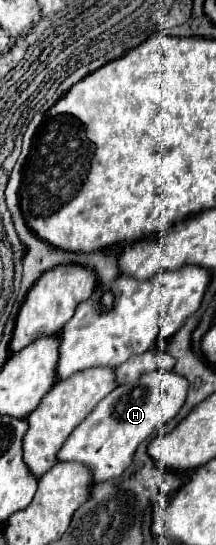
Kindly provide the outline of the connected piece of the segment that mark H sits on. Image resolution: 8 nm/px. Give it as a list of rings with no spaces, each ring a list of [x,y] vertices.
[[[156,370],[136,382],[116,386],[68,436],[58,450],[58,460],[76,460],[90,468],[92,484],[118,478],[132,462],[142,440],[146,440],[162,422],[172,420],[182,408],[188,392],[188,380],[174,372]]]

